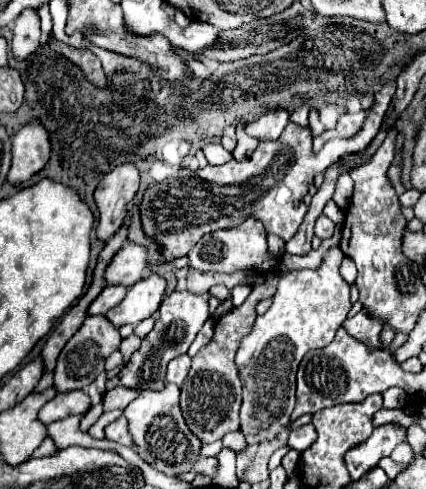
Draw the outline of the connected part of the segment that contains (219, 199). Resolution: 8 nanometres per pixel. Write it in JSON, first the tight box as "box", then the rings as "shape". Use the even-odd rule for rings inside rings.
{"box":[139,81,395,263],"shape":[[[389,81],[375,95],[375,101],[367,111],[363,129],[359,129],[355,137],[327,141],[319,153],[311,151],[310,128],[299,127],[289,121],[279,139],[259,143],[253,155],[243,161],[233,159],[225,165],[199,167],[197,171],[179,169],[175,177],[169,177],[159,185],[149,185],[143,191],[143,199],[139,203],[141,227],[143,233],[161,247],[161,263],[185,257],[205,233],[235,227],[247,217],[261,219],[269,233],[275,233],[283,241],[289,241],[307,213],[303,195],[307,195],[307,187],[313,183],[315,173],[323,173],[343,155],[361,151],[371,143],[387,113],[393,93],[395,81]]]}

